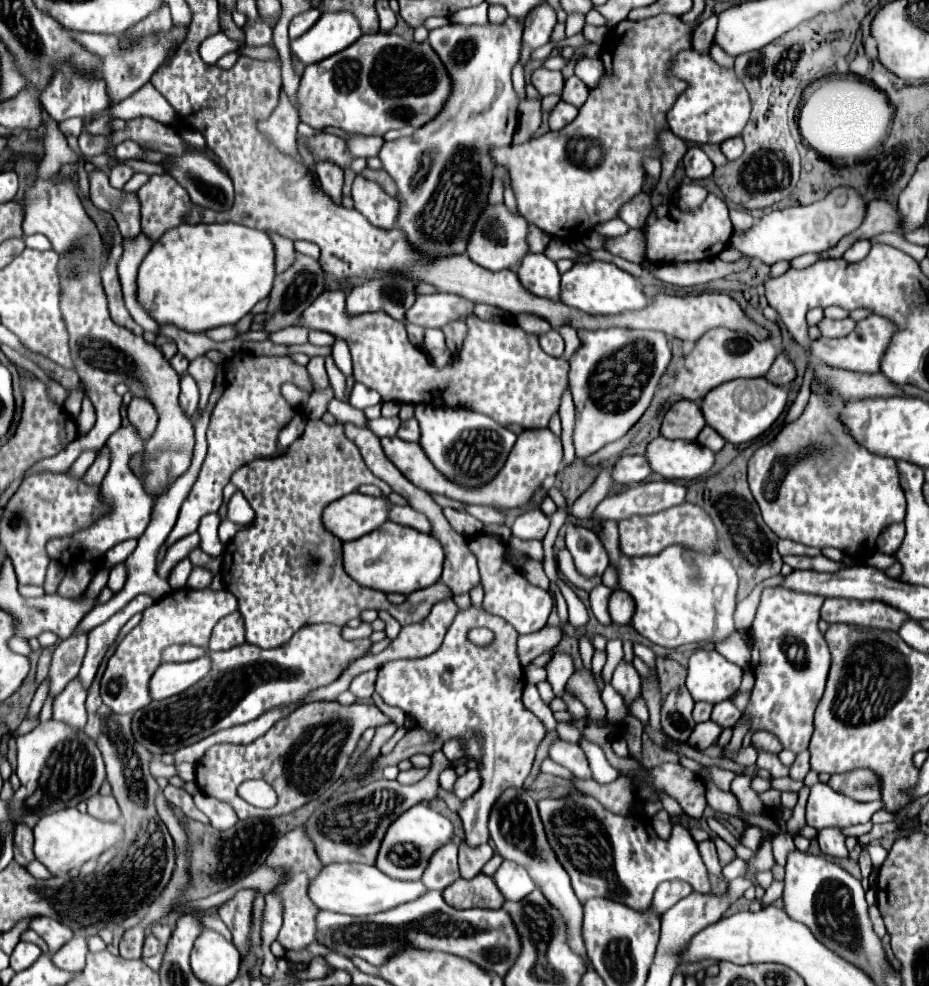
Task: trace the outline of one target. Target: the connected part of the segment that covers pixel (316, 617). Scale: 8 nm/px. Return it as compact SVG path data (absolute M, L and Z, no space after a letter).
M322 420L308 422L304 434L290 444L286 454L270 460L254 460L238 468L232 476L232 484L246 496L250 506L256 512L256 518L250 528L240 530L226 546L222 554L222 568L220 568L220 578L224 582L224 588L232 592L238 598L238 608L244 618L244 632L246 632L246 642L260 646L260 648L276 648L292 638L296 630L300 630L306 624L336 624L336 626L346 626L348 620L358 618L362 610L372 608L372 610L386 610L390 612L402 626L420 622L428 616L432 606L440 600L452 598L450 588L438 580L436 584L416 590L406 596L402 604L392 604L388 602L384 592L378 590L368 590L360 586L356 580L352 580L342 564L342 540L338 536L332 536L322 524L322 512L324 508L358 490L358 486L373 484L382 490L382 494L390 494L392 488L376 478L368 466L364 464L360 450L348 436L344 434L344 428L340 422L336 424L324 424Z

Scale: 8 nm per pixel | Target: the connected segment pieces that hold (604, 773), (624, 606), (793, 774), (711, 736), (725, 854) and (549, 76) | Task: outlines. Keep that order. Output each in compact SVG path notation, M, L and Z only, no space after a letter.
M586 736L580 738L580 748L584 750L584 754L588 756L588 762L590 762L590 770L592 770L592 780L596 780L598 784L610 784L614 782L620 774L618 770L614 770L608 760L606 760L606 754L602 750L600 744L596 742L590 742Z
M614 590L608 602L608 612L614 624L630 624L634 614L634 600L624 590Z
M800 752L796 756L796 762L790 768L790 778L792 780L804 780L808 772L810 772L810 754L808 752Z
M712 720L696 724L696 728L694 728L688 744L692 748L696 748L696 750L706 750L708 746L712 746L718 740L720 732L722 732L722 728L716 726L716 722L712 722Z
M714 838L714 844L716 844L716 848L718 848L718 858L720 858L720 864L722 864L722 866L726 866L728 862L734 860L734 854L730 854L730 846L728 846L724 840Z
M538 68L538 70L534 70L534 74L532 74L532 84L534 84L534 88L536 88L542 96L548 96L548 94L562 96L564 76L562 76L562 72L556 72L556 70Z

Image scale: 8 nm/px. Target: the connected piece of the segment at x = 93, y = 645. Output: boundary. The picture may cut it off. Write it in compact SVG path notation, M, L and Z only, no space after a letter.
M140 594L136 596L126 608L122 608L120 612L116 612L112 618L108 618L104 624L96 626L90 634L88 634L88 650L86 650L86 656L84 656L84 662L82 662L82 668L80 668L80 682L84 686L84 690L90 688L94 676L96 676L96 670L106 654L106 650L110 648L110 644L116 640L120 628L138 612L144 612L148 606L154 604L154 598L152 596L146 596L146 594Z

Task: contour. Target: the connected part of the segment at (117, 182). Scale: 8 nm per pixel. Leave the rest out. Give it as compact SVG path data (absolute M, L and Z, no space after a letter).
M124 164L114 166L114 168L110 170L110 186L120 190L120 188L130 180L130 176L132 176L132 174L134 174L134 172L132 172L128 166L124 166Z

